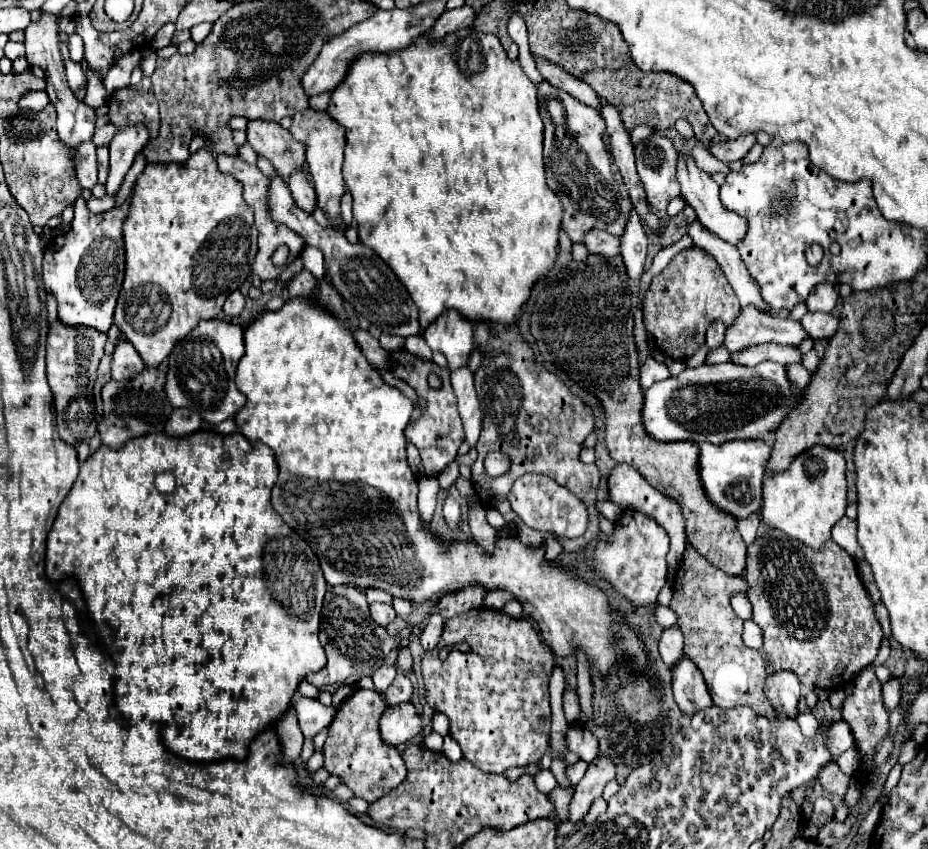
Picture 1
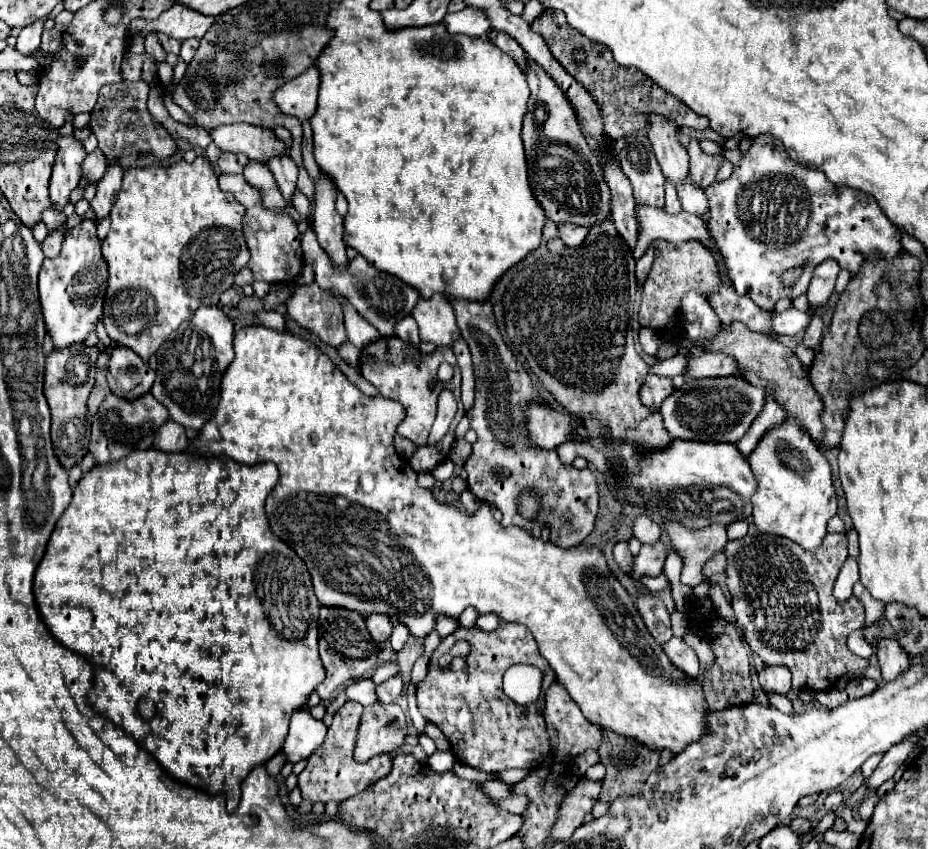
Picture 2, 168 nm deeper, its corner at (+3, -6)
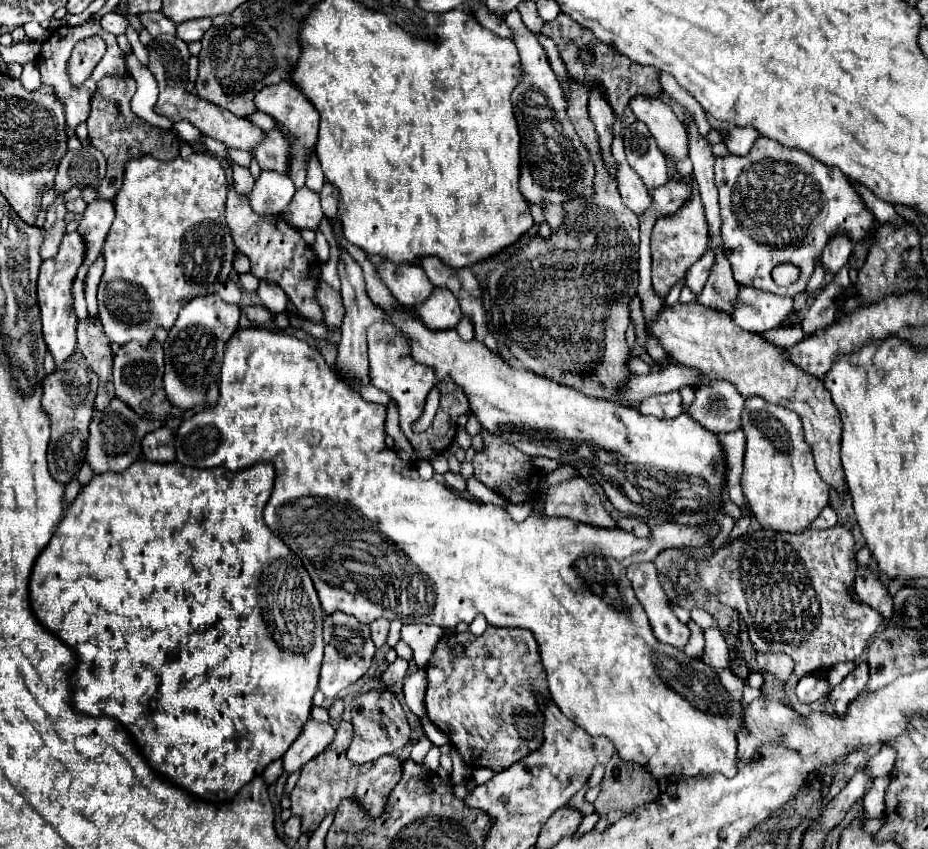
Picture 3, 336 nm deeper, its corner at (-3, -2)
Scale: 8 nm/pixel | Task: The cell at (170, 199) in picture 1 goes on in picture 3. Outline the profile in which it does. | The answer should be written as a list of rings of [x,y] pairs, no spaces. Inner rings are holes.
[[[195,152],[191,158],[183,160],[183,158],[175,158],[171,162],[161,162],[161,160],[153,160],[151,156],[145,156],[141,160],[129,160],[129,164],[125,164],[125,180],[121,190],[115,196],[115,220],[109,228],[105,246],[103,246],[103,254],[105,254],[105,272],[101,276],[101,284],[99,284],[99,316],[101,316],[101,324],[105,334],[109,336],[111,342],[115,344],[125,344],[129,340],[137,340],[141,342],[141,346],[149,344],[155,336],[157,328],[165,328],[169,330],[173,326],[173,322],[177,320],[179,310],[193,298],[197,296],[207,296],[211,294],[213,284],[217,282],[225,282],[229,278],[229,272],[233,270],[233,260],[237,254],[237,248],[233,244],[233,236],[229,232],[227,220],[225,220],[225,196],[227,196],[227,178],[225,178],[225,170],[221,168],[219,158],[205,154],[205,152]]]

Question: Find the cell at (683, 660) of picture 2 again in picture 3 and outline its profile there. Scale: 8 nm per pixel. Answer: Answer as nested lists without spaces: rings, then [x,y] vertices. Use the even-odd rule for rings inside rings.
[[[653,562],[631,564],[627,568],[627,578],[631,580],[635,594],[649,616],[657,640],[685,650],[689,642],[689,628],[679,622],[679,618],[669,610],[669,598],[663,590],[663,584],[657,580],[657,570]]]

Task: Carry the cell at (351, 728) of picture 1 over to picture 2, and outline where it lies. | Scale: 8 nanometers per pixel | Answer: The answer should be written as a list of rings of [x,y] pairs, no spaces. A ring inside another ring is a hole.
[[[347,700],[339,712],[333,718],[333,724],[329,726],[327,732],[327,740],[323,742],[323,748],[317,748],[313,752],[313,756],[307,760],[305,770],[297,776],[299,778],[299,790],[301,790],[301,798],[303,800],[311,800],[311,802],[329,802],[329,800],[347,800],[359,792],[363,792],[363,788],[367,788],[367,784],[387,776],[387,772],[391,772],[391,756],[375,756],[365,764],[357,764],[353,760],[353,748],[355,748],[355,736],[359,730],[359,716],[363,712],[363,706],[359,702]]]

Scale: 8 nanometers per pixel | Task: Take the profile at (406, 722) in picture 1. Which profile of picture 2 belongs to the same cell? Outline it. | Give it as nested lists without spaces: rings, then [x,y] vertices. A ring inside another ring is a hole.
[[[383,704],[367,706],[359,720],[359,734],[355,744],[355,760],[367,762],[379,754],[397,752],[407,736],[405,714],[399,706]]]

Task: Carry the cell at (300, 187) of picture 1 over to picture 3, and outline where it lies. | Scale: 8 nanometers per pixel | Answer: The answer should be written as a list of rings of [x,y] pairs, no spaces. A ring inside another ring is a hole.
[[[267,132],[265,142],[259,144],[251,154],[257,158],[261,170],[269,168],[279,174],[289,174],[289,140],[285,140],[281,132]]]

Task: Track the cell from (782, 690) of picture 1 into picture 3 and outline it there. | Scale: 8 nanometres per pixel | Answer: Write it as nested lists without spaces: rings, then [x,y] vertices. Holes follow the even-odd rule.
[[[757,654],[757,664],[761,670],[773,674],[781,682],[787,682],[793,674],[793,660],[783,654]]]

